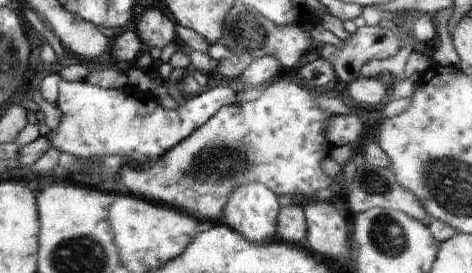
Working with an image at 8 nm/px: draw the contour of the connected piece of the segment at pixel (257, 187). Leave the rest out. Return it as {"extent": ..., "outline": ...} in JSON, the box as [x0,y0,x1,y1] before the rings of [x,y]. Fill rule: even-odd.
{"extent":[222,181,278,243],"outline":[[[260,181],[238,187],[230,195],[225,208],[226,219],[222,223],[233,228],[249,240],[249,243],[264,243],[276,235],[278,217],[276,193]]]}

